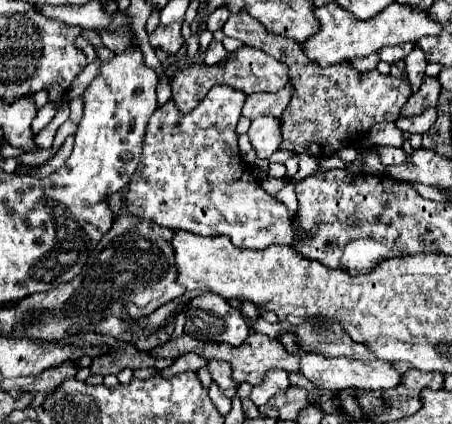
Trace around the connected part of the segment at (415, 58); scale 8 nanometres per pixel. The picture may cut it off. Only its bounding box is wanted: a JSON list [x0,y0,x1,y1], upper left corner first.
[405,45,427,93]

